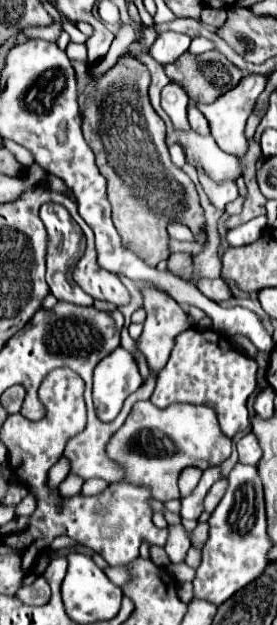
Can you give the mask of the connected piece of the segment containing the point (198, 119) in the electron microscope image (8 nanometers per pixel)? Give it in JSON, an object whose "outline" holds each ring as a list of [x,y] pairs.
{"outline":[[[190,105],[188,109],[188,119],[190,119],[190,125],[194,131],[198,131],[200,135],[210,135],[210,127],[206,123],[206,117],[198,111],[196,105]]]}

